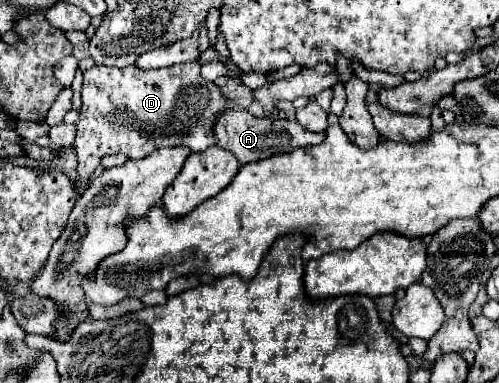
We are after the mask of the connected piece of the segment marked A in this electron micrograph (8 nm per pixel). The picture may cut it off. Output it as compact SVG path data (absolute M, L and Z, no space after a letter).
M226 109L222 111L216 121L214 121L214 137L218 145L226 151L230 151L242 165L260 161L272 155L288 153L298 147L308 147L308 145L318 145L324 141L324 133L308 133L300 129L300 125L290 123L290 121L274 121L274 119L260 119L254 117L248 109Z

